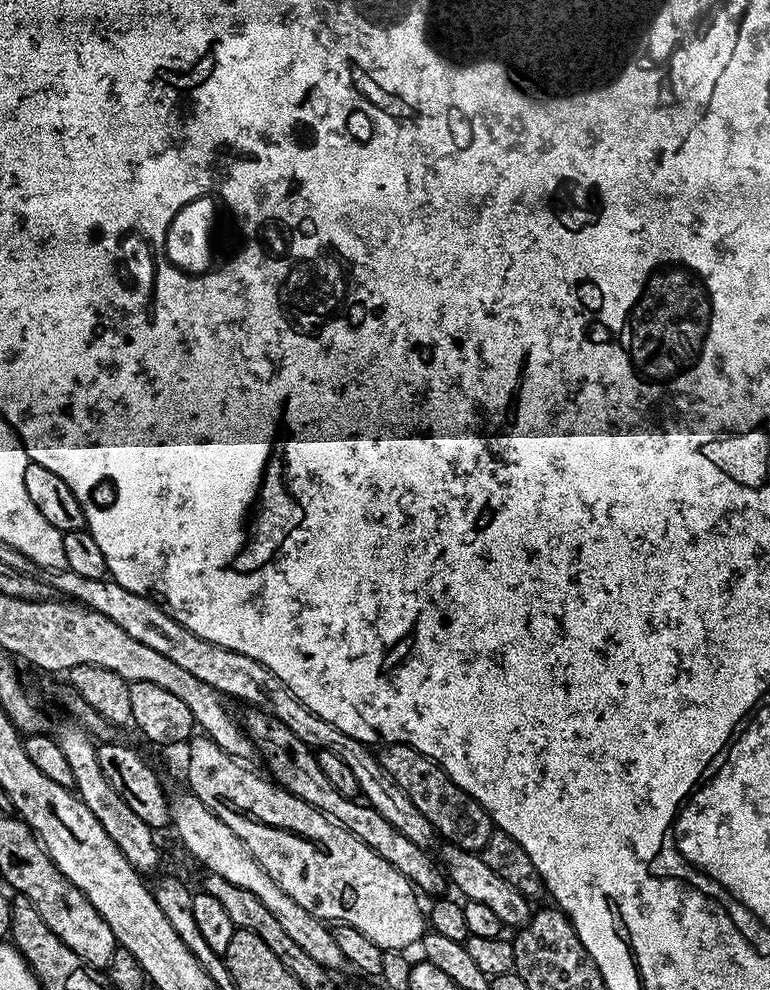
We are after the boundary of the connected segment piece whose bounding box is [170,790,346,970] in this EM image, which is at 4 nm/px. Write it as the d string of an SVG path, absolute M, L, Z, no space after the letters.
M184 790L181 796L171 797L170 824L173 829L176 827L176 836L184 843L185 850L202 867L208 868L204 870L218 878L226 878L226 882L242 890L250 890L250 894L254 894L254 898L258 898L258 902L262 902L262 906L266 906L266 910L274 914L274 919L282 925L282 930L286 930L286 935L303 952L310 954L310 958L314 958L318 966L329 970L345 967L344 955L331 927L310 914L306 906L298 906L298 902L294 902L294 898L290 898L290 894L286 894L286 890L282 890L282 886L278 886L278 882L274 882L274 878L266 874L254 854L246 850L246 842L242 842L242 838L238 838L238 834L234 834L234 830L230 830L230 826L226 826L226 822L222 822L222 818L218 818L197 796L193 796L191 791Z

